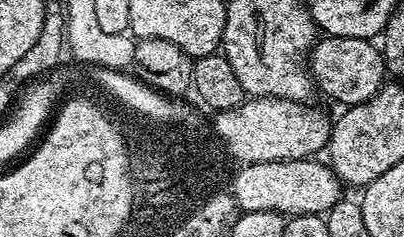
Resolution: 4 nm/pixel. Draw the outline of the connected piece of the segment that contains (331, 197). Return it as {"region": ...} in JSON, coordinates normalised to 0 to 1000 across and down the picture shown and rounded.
{"region":[[[782,667],[611,688],[577,755],[577,852],[599,895],[683,890],[708,916],[809,899],[849,831],[849,776],[812,684]]]}

